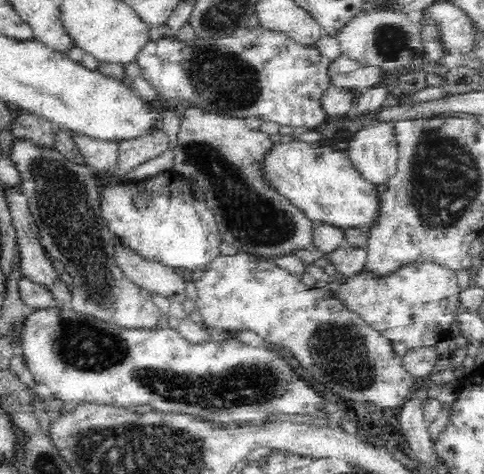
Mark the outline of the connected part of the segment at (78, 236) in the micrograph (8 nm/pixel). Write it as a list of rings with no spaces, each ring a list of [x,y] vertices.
[[[15,140],[10,155],[15,168],[23,179],[22,193],[28,198],[28,205],[32,219],[38,227],[38,236],[42,247],[52,259],[66,263],[66,272],[72,278],[73,300],[71,307],[82,315],[110,323],[126,329],[149,329],[158,322],[159,309],[153,302],[153,296],[127,276],[124,276],[113,257],[114,235],[109,230],[101,215],[99,174],[92,168],[76,165],[66,161],[64,156],[55,150],[44,150],[34,146],[27,140]]]

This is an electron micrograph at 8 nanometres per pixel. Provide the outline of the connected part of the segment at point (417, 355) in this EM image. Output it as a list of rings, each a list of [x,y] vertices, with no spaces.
[[[410,347],[401,357],[401,367],[417,381],[426,379],[436,370],[436,366],[443,355],[438,353],[437,347]]]

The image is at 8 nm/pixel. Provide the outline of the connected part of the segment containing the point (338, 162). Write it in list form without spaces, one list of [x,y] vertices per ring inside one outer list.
[[[293,140],[286,144],[277,143],[274,150],[268,154],[265,168],[267,168],[267,178],[271,180],[273,188],[290,198],[290,201],[315,223],[342,229],[364,229],[370,234],[370,230],[374,229],[381,220],[381,196],[377,185],[362,178],[360,172],[354,169],[348,150],[339,151],[328,145],[317,146],[300,140]]]

